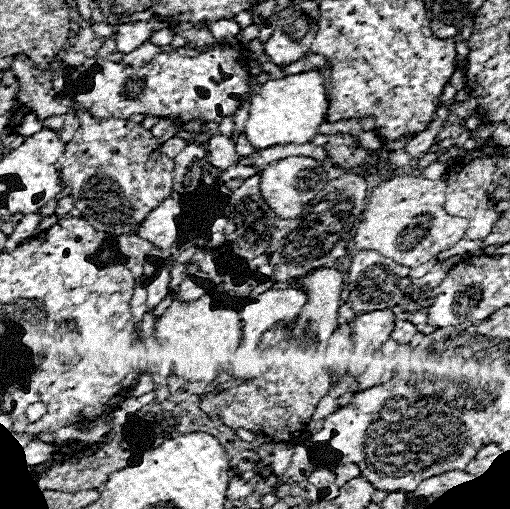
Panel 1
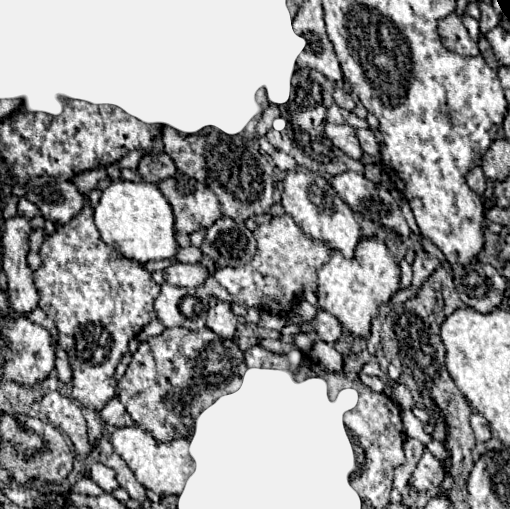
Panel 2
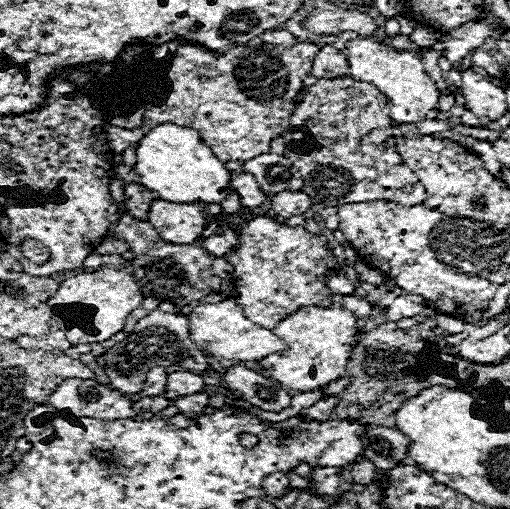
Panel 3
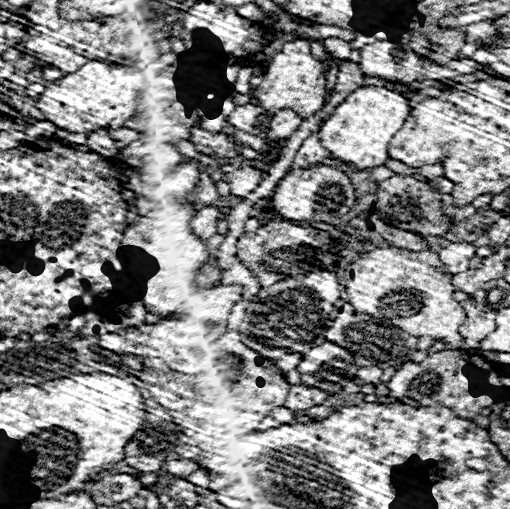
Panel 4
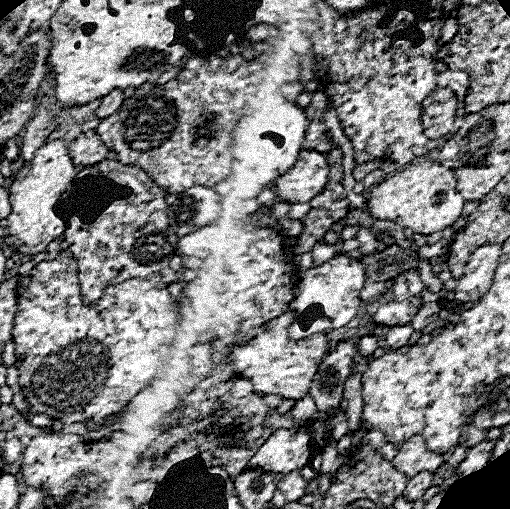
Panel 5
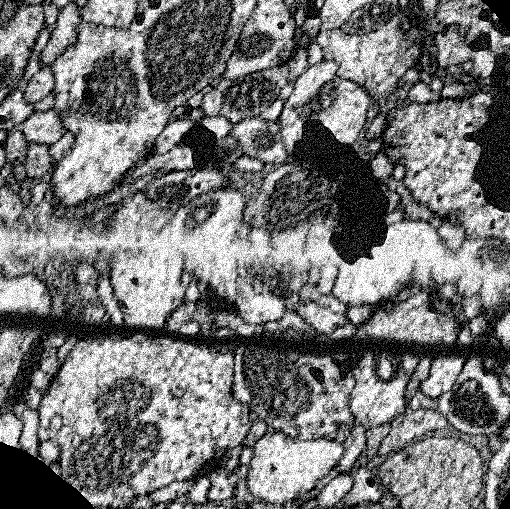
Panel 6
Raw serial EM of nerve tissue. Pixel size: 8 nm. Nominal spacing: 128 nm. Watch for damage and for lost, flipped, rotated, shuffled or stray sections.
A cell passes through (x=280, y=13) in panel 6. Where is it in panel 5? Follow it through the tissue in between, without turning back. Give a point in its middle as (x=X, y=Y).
(x=480, y=272)

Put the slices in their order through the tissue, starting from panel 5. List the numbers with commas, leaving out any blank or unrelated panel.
5, 3, 2, 6, 1, 4

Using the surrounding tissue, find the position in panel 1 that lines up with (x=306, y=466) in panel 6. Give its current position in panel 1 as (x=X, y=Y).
(x=36, y=154)

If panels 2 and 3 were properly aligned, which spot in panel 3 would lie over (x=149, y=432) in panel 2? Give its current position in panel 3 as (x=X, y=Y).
(x=370, y=83)

